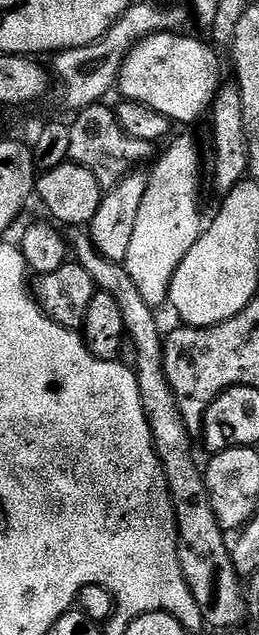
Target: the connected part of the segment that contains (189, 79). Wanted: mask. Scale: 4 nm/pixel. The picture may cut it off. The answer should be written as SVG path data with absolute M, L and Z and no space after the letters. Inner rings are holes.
M158 31L154 35L147 35L139 39L128 51L124 58L124 64L120 67L118 91L121 91L125 100L141 103L158 113L162 113L173 124L192 123L209 114L212 105L216 101L216 95L220 92L222 80L220 80L220 59L216 51L208 43L200 39L191 39L185 33L173 33L170 31Z

